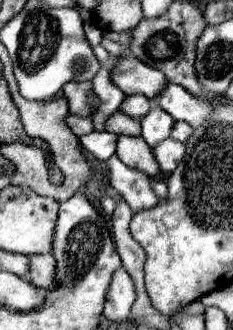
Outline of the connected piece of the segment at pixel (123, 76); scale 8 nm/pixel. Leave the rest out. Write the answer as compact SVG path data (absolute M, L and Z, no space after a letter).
M129 57L113 61L113 81L127 95L145 95L147 99L155 99L167 85L167 77L159 69Z

